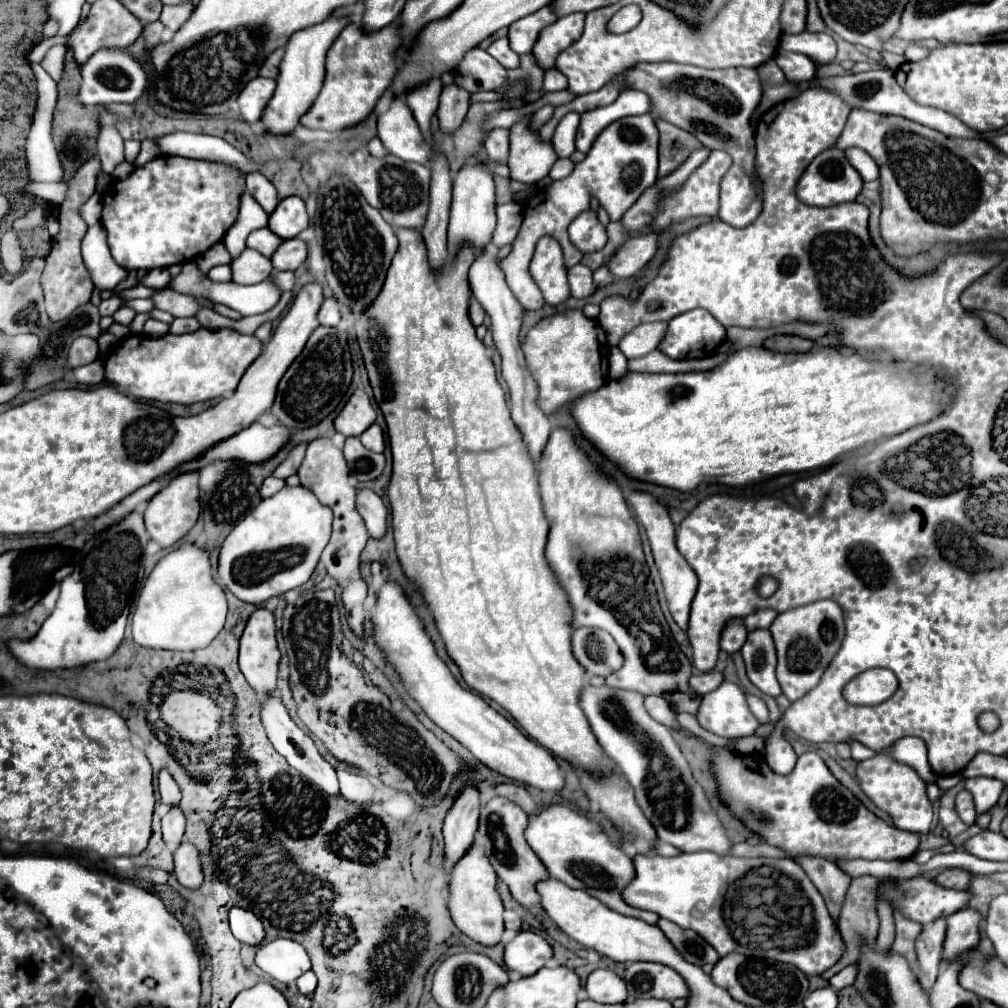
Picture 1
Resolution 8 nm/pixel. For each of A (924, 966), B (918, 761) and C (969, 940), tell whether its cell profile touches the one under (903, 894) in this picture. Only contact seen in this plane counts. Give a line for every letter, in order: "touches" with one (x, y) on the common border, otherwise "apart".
A: touches (935, 919)
B: apart
C: touches (955, 912)

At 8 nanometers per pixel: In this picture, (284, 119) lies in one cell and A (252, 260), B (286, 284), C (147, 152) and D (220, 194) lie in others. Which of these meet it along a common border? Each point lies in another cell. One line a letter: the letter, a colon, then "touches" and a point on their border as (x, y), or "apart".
A: apart
B: apart
C: apart
D: apart

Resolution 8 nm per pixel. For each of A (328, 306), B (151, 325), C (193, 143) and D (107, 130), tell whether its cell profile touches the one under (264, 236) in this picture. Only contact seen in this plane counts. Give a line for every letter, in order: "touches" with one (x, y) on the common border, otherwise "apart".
A: apart
B: apart
C: apart
D: apart

